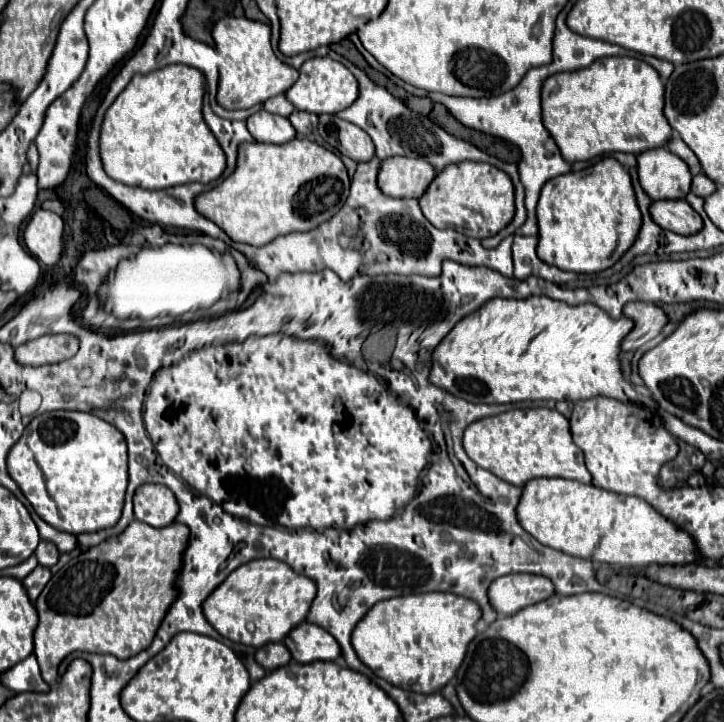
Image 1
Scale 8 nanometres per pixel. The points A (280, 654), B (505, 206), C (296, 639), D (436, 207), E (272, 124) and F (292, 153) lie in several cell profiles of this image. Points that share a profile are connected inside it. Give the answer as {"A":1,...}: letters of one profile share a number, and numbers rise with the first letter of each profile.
{"A":1,"B":2,"C":3,"D":2,"E":4,"F":5}

